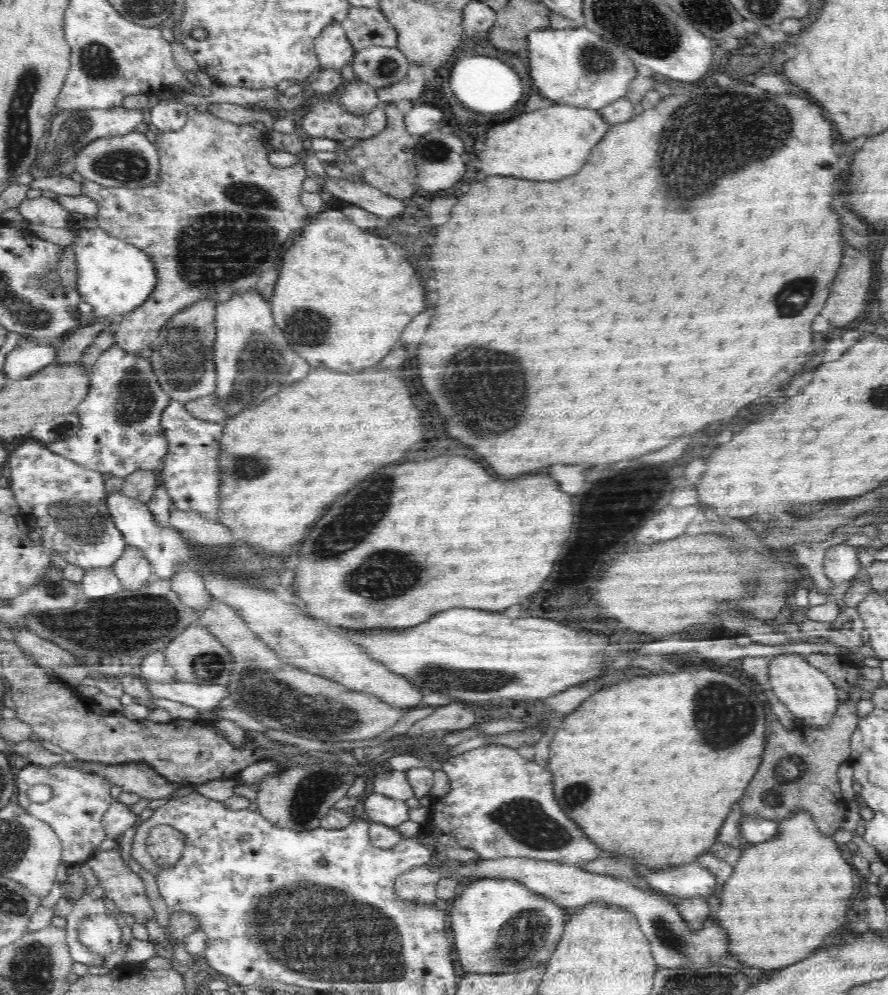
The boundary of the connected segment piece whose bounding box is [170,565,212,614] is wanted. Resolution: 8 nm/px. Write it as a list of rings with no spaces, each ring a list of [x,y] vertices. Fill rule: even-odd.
[[[188,565],[180,567],[170,581],[171,588],[179,594],[186,606],[200,614],[206,610],[212,596],[206,590],[203,577],[194,569],[190,569]]]

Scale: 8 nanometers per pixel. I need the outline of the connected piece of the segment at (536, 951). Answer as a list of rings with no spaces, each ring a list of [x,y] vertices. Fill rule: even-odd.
[[[478,880],[466,882],[466,886],[449,902],[447,909],[454,934],[454,954],[458,955],[463,974],[512,974],[532,966],[548,962],[560,936],[564,932],[568,911],[556,906],[551,898],[531,891],[514,880]]]

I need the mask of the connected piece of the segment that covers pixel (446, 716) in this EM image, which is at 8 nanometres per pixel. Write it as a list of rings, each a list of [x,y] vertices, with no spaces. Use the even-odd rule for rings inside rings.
[[[453,700],[447,705],[437,707],[429,716],[418,720],[407,734],[410,736],[432,735],[436,730],[460,731],[472,727],[476,714],[468,703]]]

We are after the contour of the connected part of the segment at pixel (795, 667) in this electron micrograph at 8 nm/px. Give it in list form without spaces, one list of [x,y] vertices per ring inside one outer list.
[[[785,653],[779,654],[770,659],[767,669],[768,688],[771,688],[779,698],[794,714],[797,721],[815,728],[824,728],[832,722],[836,708],[838,708],[838,685],[821,670],[809,665],[801,654]]]

